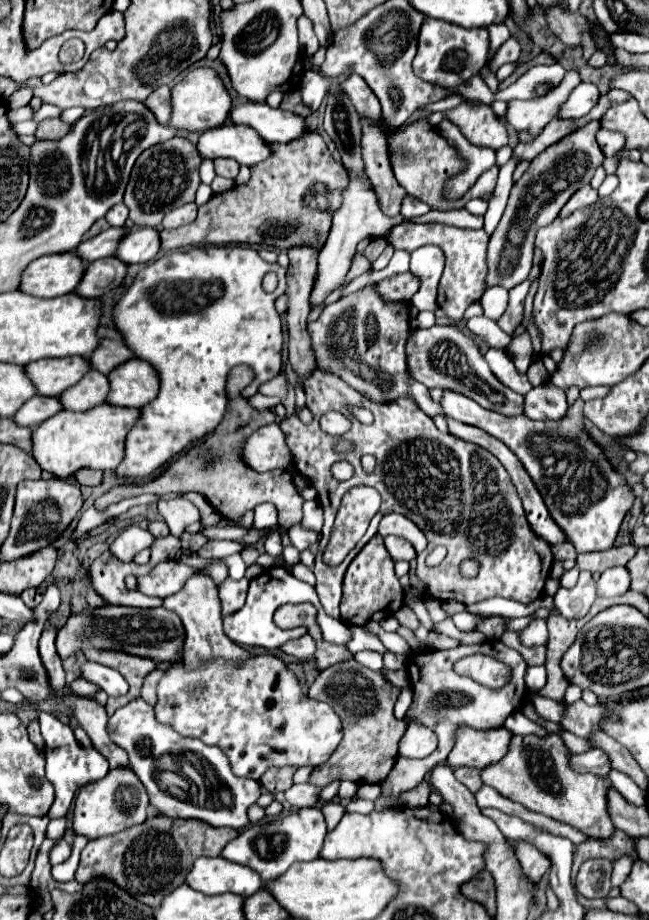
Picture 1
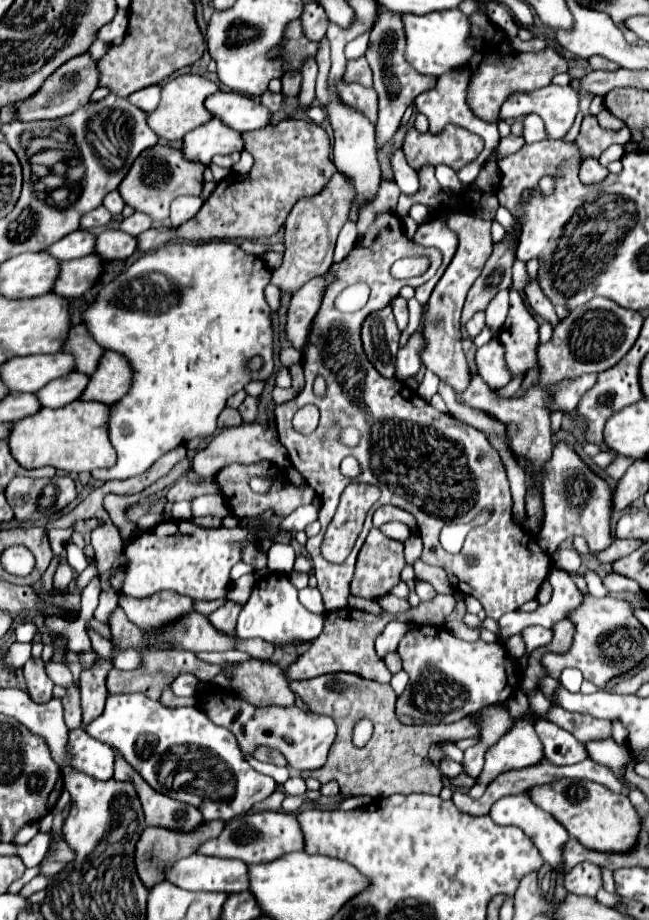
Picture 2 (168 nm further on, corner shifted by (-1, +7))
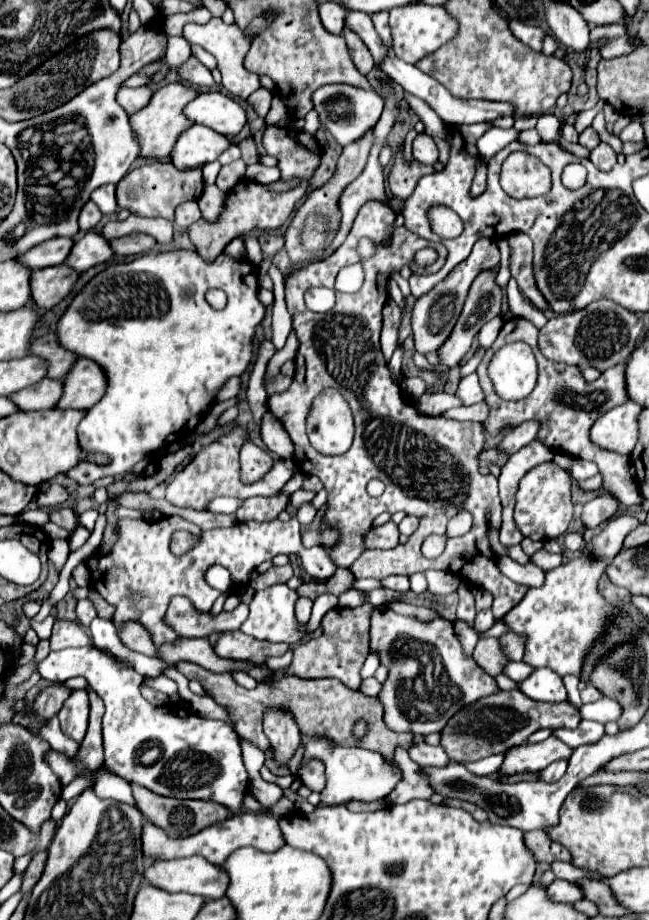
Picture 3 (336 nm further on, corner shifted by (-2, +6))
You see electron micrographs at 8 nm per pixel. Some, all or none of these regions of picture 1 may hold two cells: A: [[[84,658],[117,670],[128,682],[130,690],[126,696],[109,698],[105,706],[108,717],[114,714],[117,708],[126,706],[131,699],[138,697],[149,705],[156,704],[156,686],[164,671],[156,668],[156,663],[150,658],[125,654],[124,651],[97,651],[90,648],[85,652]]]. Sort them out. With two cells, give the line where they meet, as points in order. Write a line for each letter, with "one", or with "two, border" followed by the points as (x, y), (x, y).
A: two, border (155, 666), (142, 678), (139, 689), (140, 696)

